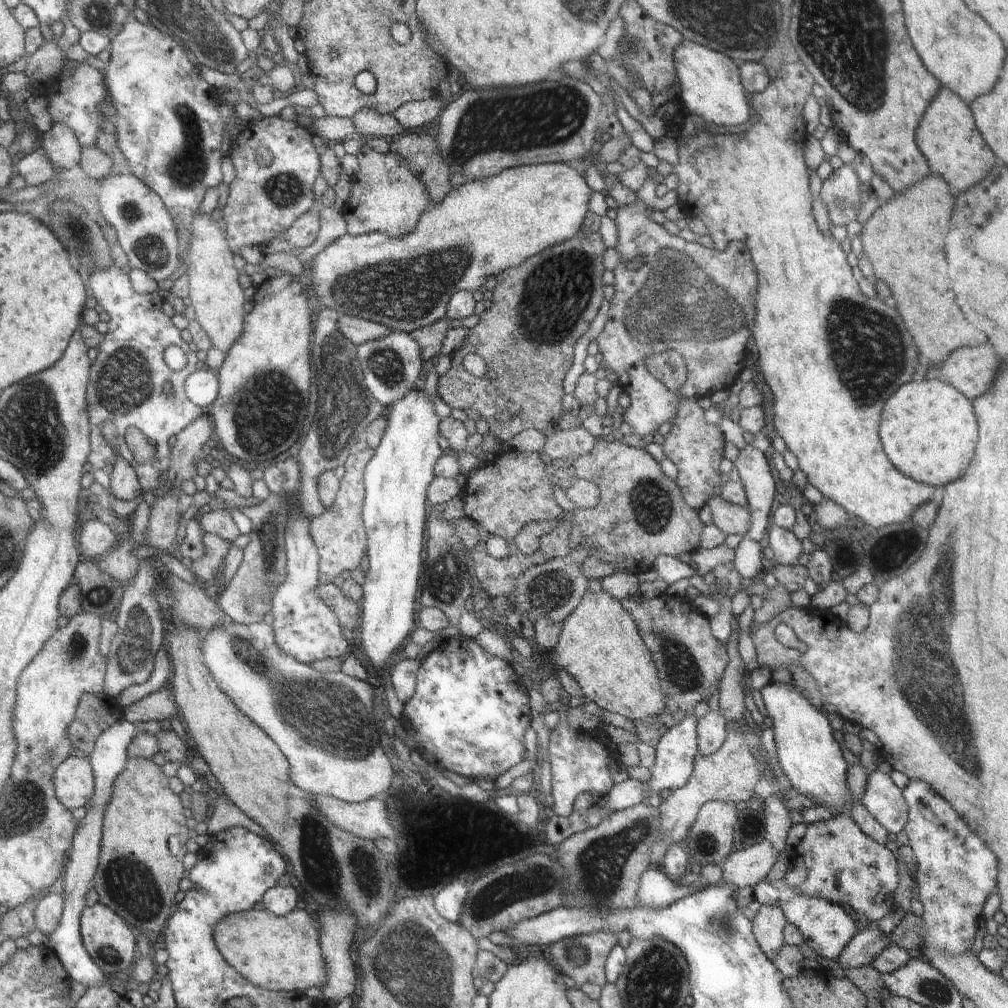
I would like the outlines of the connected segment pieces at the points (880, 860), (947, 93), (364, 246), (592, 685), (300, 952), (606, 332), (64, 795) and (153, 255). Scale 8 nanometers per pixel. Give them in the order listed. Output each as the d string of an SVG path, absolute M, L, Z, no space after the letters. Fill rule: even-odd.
M836 817L809 823L806 834L796 848L796 860L790 866L783 866L779 875L785 878L788 888L797 895L808 895L819 899L838 903L846 907L852 914L862 920L875 924L888 914L894 904L892 893L898 886L897 869L900 861L886 848L886 845L876 842L870 835L866 836L862 829L848 817Z
M944 85L938 90L938 98L930 102L926 114L922 116L922 122L916 130L916 144L928 160L932 173L943 176L954 192L962 192L982 180L996 162L992 150L976 130L970 108L960 98L956 98L952 90L944 88Z
M544 163L520 165L519 167L512 167L504 170L502 173L484 178L484 180L465 182L455 192L450 191L439 204L430 205L430 208L424 212L424 216L418 222L417 228L412 233L405 234L404 237L394 238L383 232L366 233L355 237L348 233L342 235L342 238L325 247L322 252L319 252L313 258L312 288L320 299L322 308L328 307L329 309L337 310L340 314L347 314L353 317L364 317L371 321L382 323L392 331L404 331L405 333L412 334L417 329L433 325L436 321L440 321L446 317L448 302L451 300L453 294L460 289L473 293L485 284L488 276L496 277L504 269L520 266L530 256L538 254L540 250L549 248L550 245L557 245L559 242L576 236L580 232L580 228L584 226L584 220L587 214L589 214L588 201L592 190L586 185L585 174L577 171L574 167L568 166L566 163Z
M604 589L598 592L589 590L581 604L563 621L559 641L553 649L560 668L576 679L586 701L594 701L600 708L618 712L634 722L656 720L664 714L668 699L665 698L654 658L646 648L634 620L619 598Z
M248 910L238 912L234 918L226 916L218 924L218 938L214 936L216 945L228 962L234 962L236 970L240 974L246 974L254 986L271 991L295 991L302 993L306 988L319 986L322 988L328 982L328 964L322 952L320 927L317 922L304 911L293 910L292 914L278 916L263 910Z
M638 197L635 205L617 209L615 222L619 238L615 247L626 267L619 264L612 271L615 274L612 285L614 295L609 300L608 321L596 339L599 360L603 360L606 369L616 372L616 384L630 397L630 406L625 410L625 422L632 425L632 434L642 437L656 431L660 424L668 422L670 418L676 418L681 397L698 399L711 396L717 390L728 390L737 381L740 371L745 367L745 344L754 322L756 296L756 272L750 262L750 254L742 242L730 241L724 250L719 251L695 241L686 241L678 235L669 234L662 225L652 221L649 217L651 210L652 207L645 205ZM686 327L690 327L690 336L700 334L700 340L672 340L678 330L686 334ZM669 350L678 351L687 368L687 380L678 394L652 376L644 365L646 356Z
M69 756L58 770L58 798L70 809L86 806L96 793L92 763L88 757Z
M114 176L102 184L100 210L104 218L118 232L118 242L130 260L131 268L144 270L150 278L160 282L170 278L178 266L178 236L162 199L145 182L135 176Z

